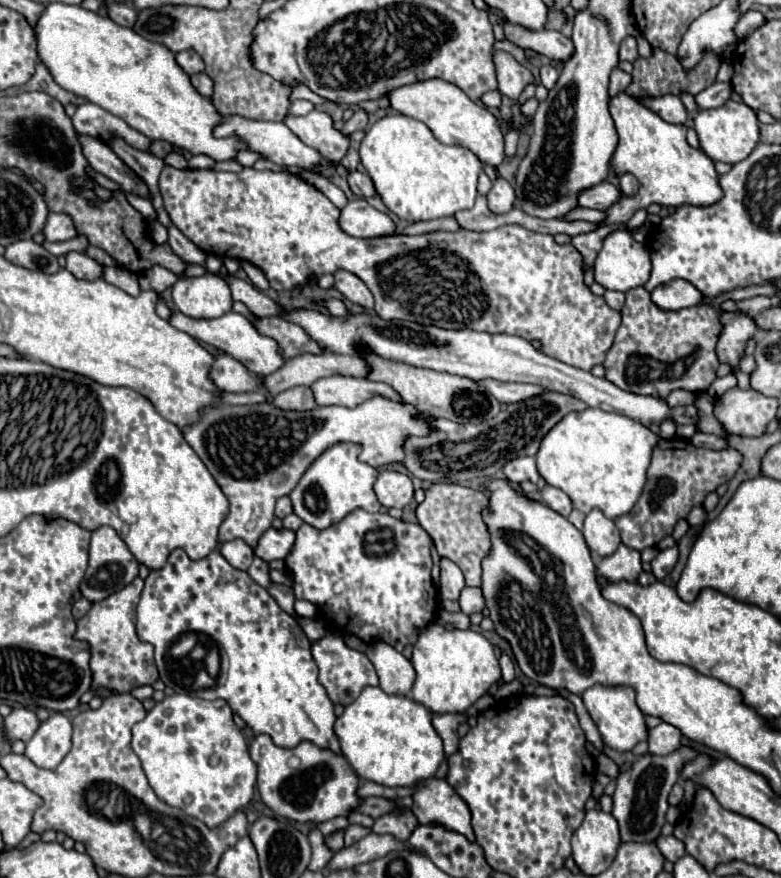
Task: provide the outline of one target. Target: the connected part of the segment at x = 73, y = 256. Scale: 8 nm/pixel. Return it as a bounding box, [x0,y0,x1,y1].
[65,252,103,280]

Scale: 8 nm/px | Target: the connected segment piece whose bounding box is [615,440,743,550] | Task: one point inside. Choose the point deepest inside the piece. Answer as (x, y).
(680, 476)

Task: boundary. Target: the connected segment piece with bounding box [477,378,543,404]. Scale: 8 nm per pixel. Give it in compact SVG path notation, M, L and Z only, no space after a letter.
M491 378L485 380L477 380L479 386L483 386L489 394L493 394L499 402L503 404L513 404L513 402L521 402L527 400L531 396L537 396L543 392L541 386L535 384L513 384L513 382L497 382Z

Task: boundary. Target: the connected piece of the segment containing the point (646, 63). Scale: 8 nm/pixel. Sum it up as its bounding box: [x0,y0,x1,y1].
[627,48,721,96]

